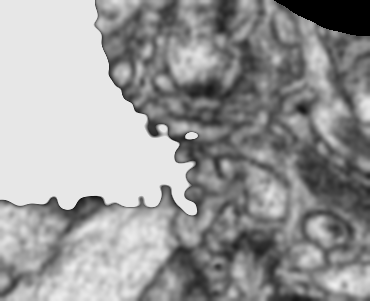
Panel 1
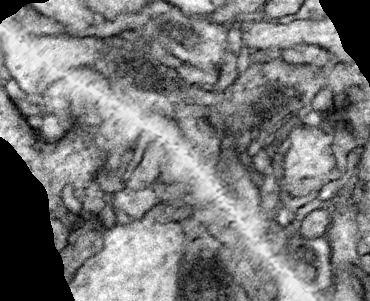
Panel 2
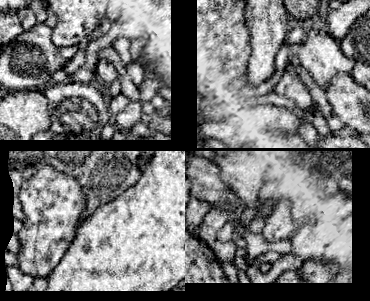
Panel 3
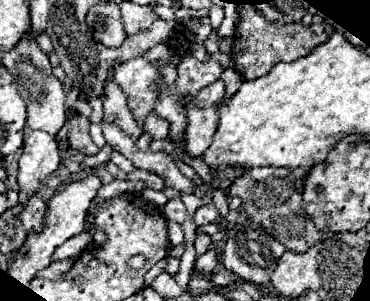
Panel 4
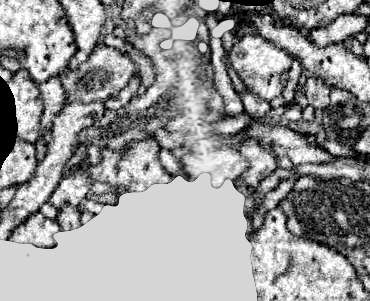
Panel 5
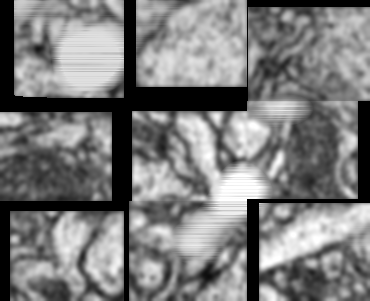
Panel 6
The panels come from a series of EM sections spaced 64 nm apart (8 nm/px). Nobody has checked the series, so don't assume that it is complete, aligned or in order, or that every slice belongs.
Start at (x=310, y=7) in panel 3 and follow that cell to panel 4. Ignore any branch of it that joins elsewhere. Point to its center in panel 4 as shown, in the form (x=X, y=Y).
(x=31, y=219)

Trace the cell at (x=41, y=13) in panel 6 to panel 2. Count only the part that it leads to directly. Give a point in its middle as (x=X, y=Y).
(x=51, y=130)

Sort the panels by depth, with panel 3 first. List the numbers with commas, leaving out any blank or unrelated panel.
3, 4, 1, 2, 5, 6

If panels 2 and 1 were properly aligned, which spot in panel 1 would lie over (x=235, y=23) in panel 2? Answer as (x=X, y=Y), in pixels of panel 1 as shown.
(x=336, y=77)

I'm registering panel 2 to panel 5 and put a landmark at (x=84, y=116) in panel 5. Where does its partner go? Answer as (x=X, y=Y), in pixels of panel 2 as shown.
(x=156, y=51)

